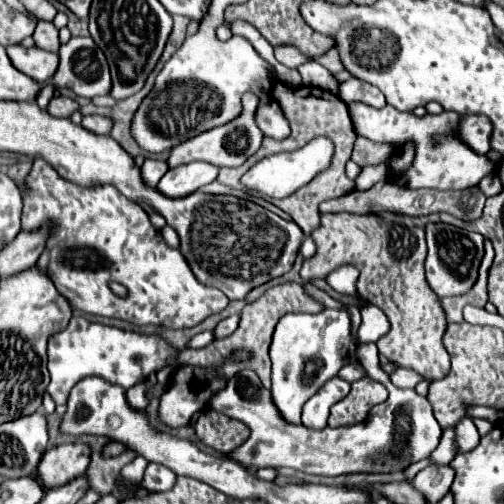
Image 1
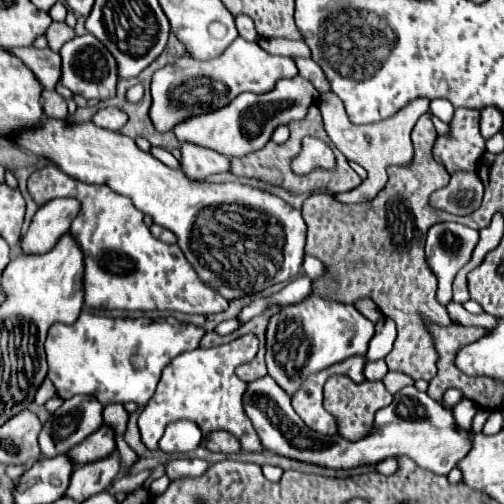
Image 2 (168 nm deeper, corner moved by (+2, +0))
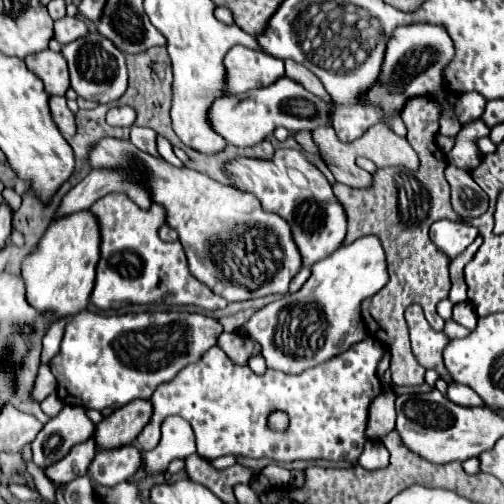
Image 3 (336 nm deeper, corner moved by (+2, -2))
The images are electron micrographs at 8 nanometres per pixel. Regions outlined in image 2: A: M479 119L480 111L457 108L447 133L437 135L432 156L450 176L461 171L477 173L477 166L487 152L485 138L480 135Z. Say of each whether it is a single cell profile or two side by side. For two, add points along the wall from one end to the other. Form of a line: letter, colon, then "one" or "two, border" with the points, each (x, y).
A: one

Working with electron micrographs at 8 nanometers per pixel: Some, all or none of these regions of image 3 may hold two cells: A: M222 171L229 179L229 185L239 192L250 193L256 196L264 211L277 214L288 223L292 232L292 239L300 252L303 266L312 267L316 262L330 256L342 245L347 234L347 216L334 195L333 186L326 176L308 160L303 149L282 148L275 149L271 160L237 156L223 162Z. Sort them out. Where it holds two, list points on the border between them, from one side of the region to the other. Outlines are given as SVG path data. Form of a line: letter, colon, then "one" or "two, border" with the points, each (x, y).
A: one

